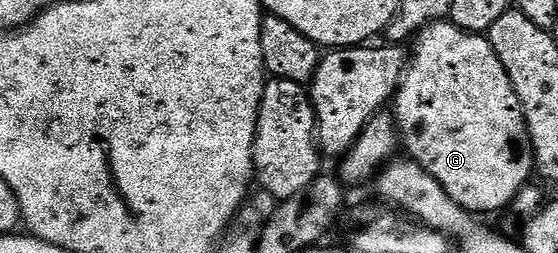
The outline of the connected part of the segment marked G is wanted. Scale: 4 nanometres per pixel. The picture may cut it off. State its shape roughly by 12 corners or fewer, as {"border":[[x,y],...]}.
{"border":[[417,33],[404,151],[468,212],[508,209],[535,161],[484,35]]}

